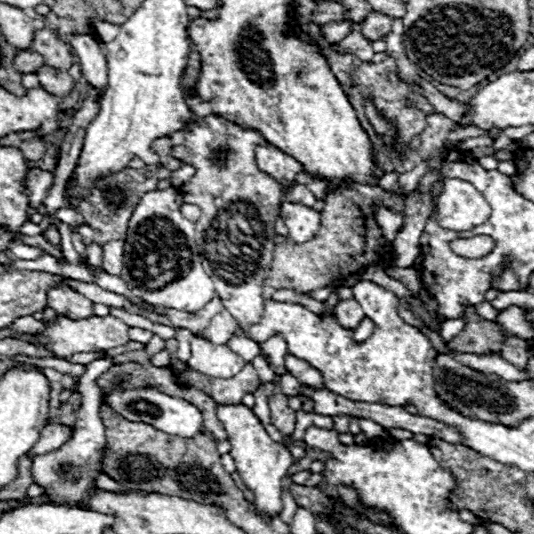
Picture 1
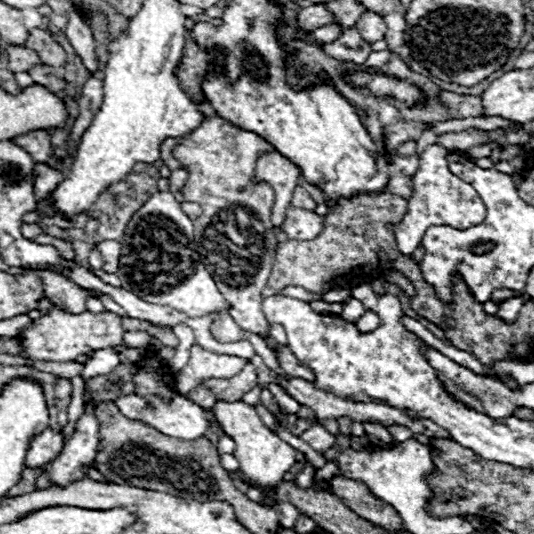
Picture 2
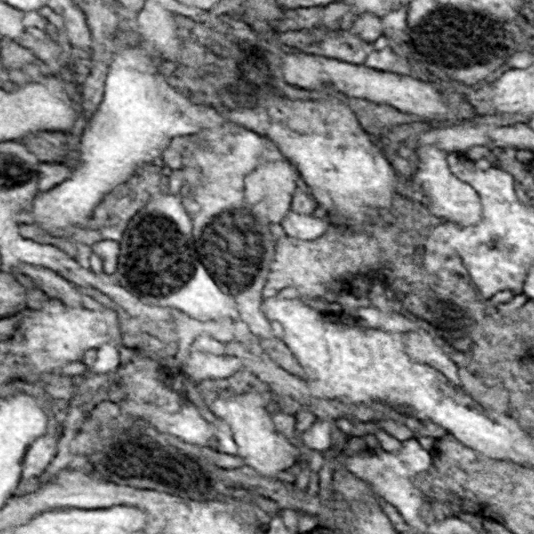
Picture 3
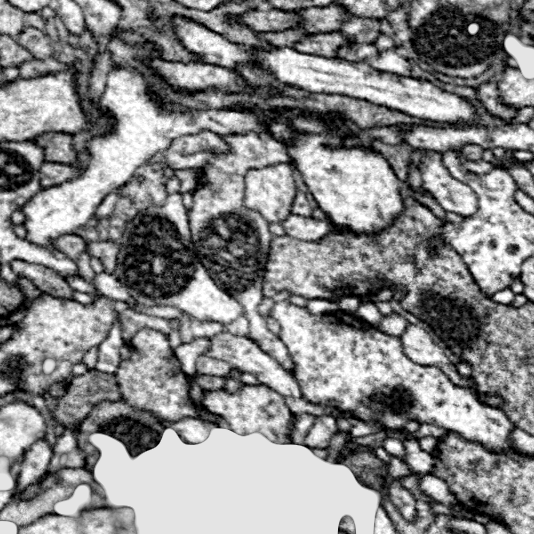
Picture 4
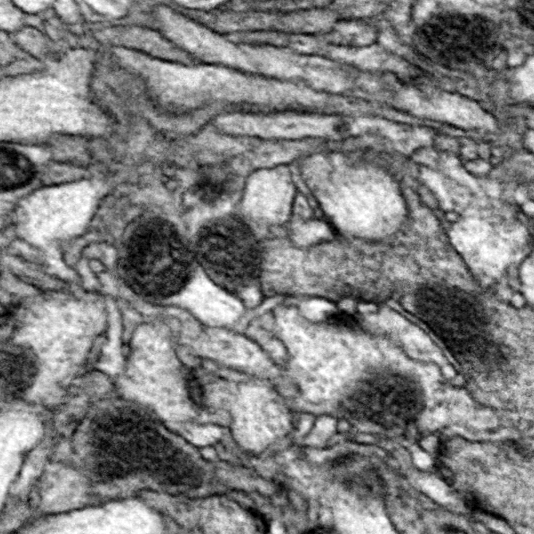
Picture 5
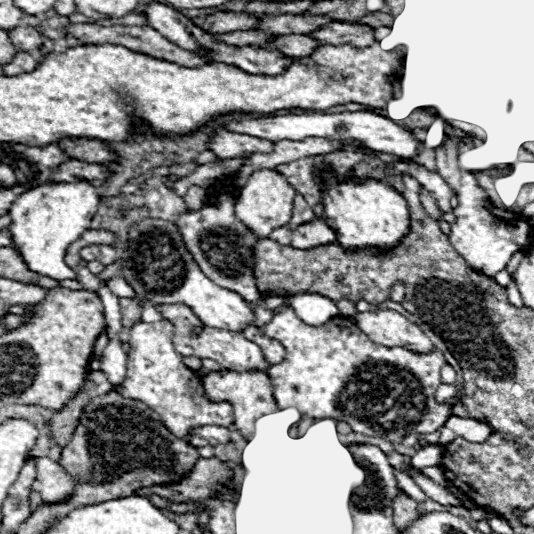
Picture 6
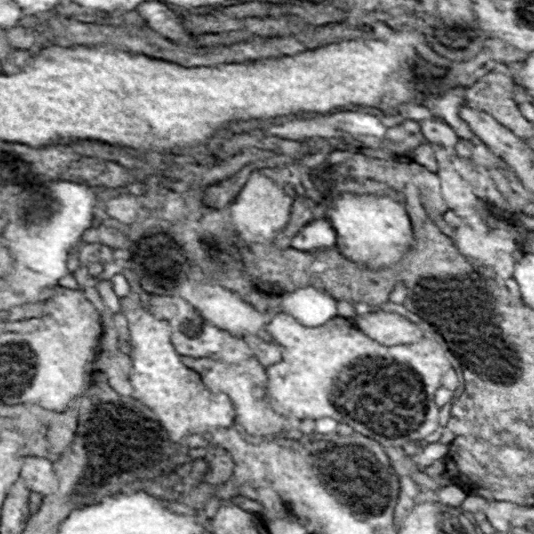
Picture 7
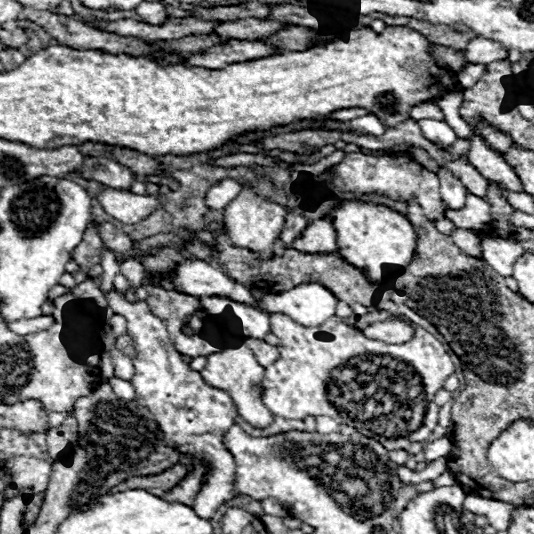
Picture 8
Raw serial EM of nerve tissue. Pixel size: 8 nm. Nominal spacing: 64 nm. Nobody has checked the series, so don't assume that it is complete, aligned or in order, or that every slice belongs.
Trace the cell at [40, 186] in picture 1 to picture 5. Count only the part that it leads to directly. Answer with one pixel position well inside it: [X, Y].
[58, 173]

